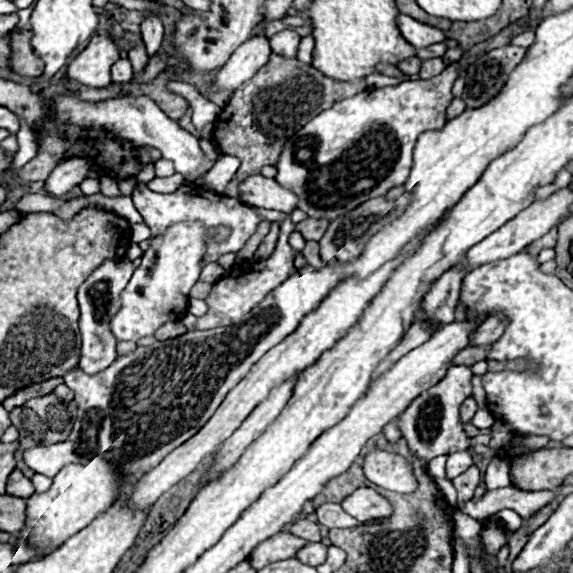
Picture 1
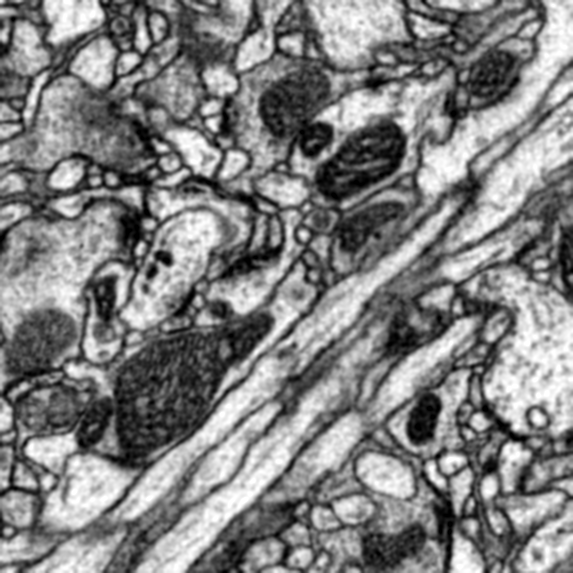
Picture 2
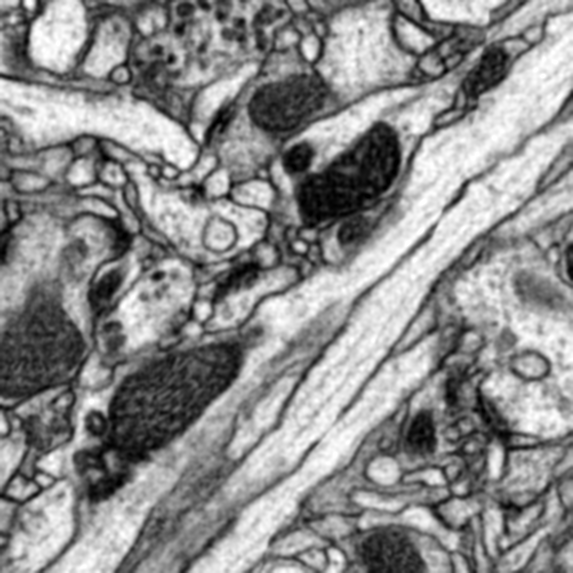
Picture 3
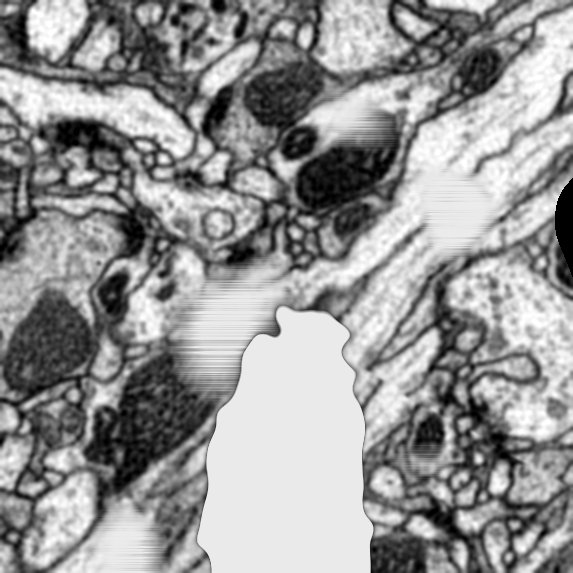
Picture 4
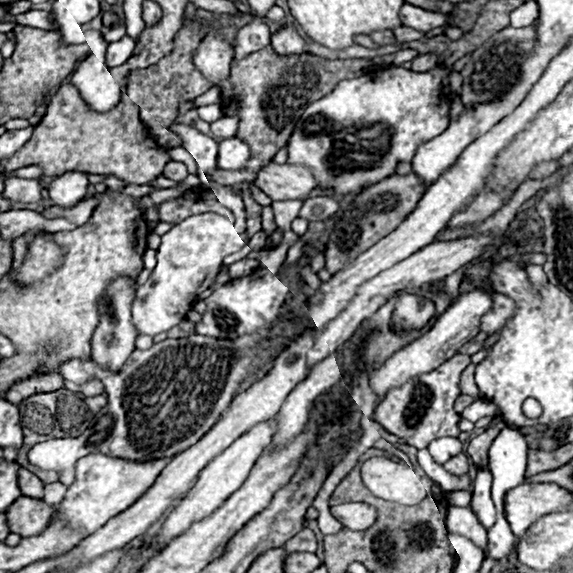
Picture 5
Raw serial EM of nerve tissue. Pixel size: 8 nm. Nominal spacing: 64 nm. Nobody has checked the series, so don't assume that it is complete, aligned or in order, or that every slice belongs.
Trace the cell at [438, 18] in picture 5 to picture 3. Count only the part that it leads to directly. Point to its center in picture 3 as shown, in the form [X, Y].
[409, 37]

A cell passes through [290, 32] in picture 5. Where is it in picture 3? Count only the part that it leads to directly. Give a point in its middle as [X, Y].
[288, 37]

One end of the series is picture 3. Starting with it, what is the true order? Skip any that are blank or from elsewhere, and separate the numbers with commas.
3, 4, 1, 2, 5

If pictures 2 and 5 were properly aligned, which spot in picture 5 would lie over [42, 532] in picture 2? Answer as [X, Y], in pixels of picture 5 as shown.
[48, 541]

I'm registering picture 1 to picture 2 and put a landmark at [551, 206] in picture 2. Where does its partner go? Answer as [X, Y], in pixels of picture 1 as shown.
[556, 201]

